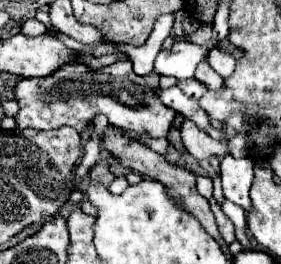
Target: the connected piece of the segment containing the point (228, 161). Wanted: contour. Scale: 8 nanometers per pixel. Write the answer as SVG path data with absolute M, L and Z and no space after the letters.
M226 154L222 158L222 170L220 170L220 176L222 176L222 188L224 188L224 196L232 202L236 202L238 206L242 206L246 212L250 210L250 198L248 198L248 192L250 192L250 186L252 186L252 178L254 178L254 172L252 172L254 164L248 160L248 158L232 158L230 154Z

